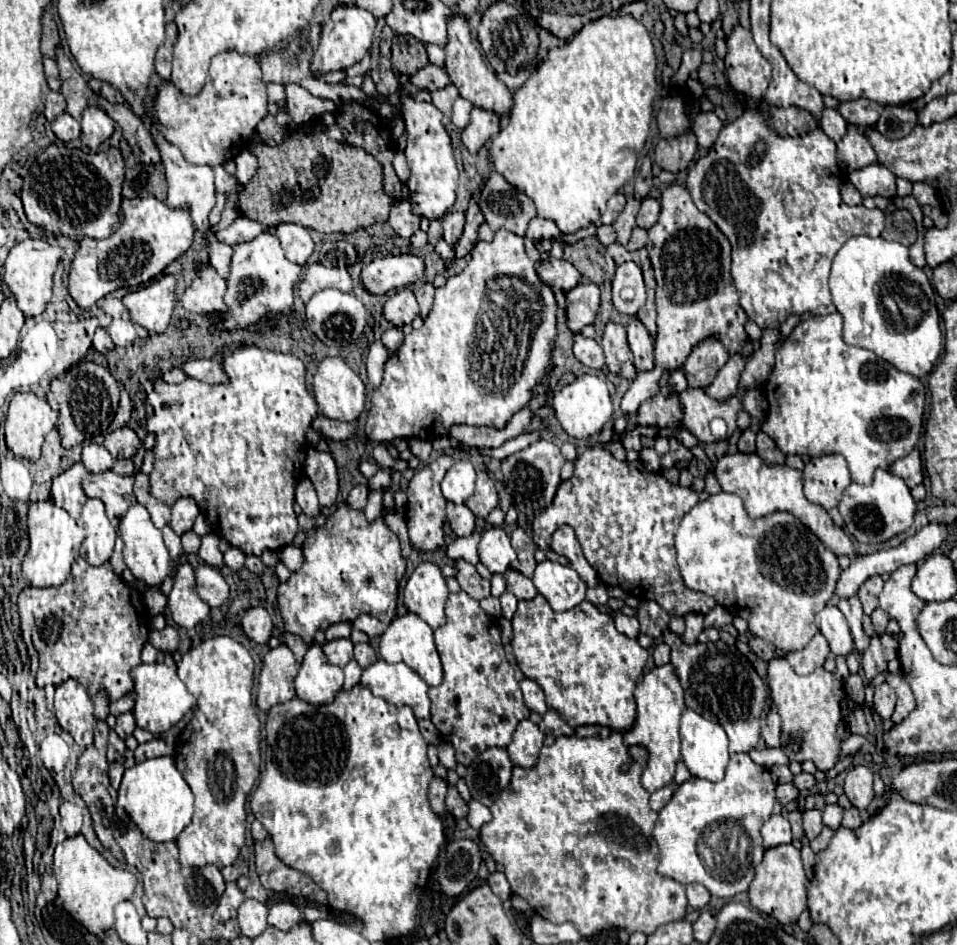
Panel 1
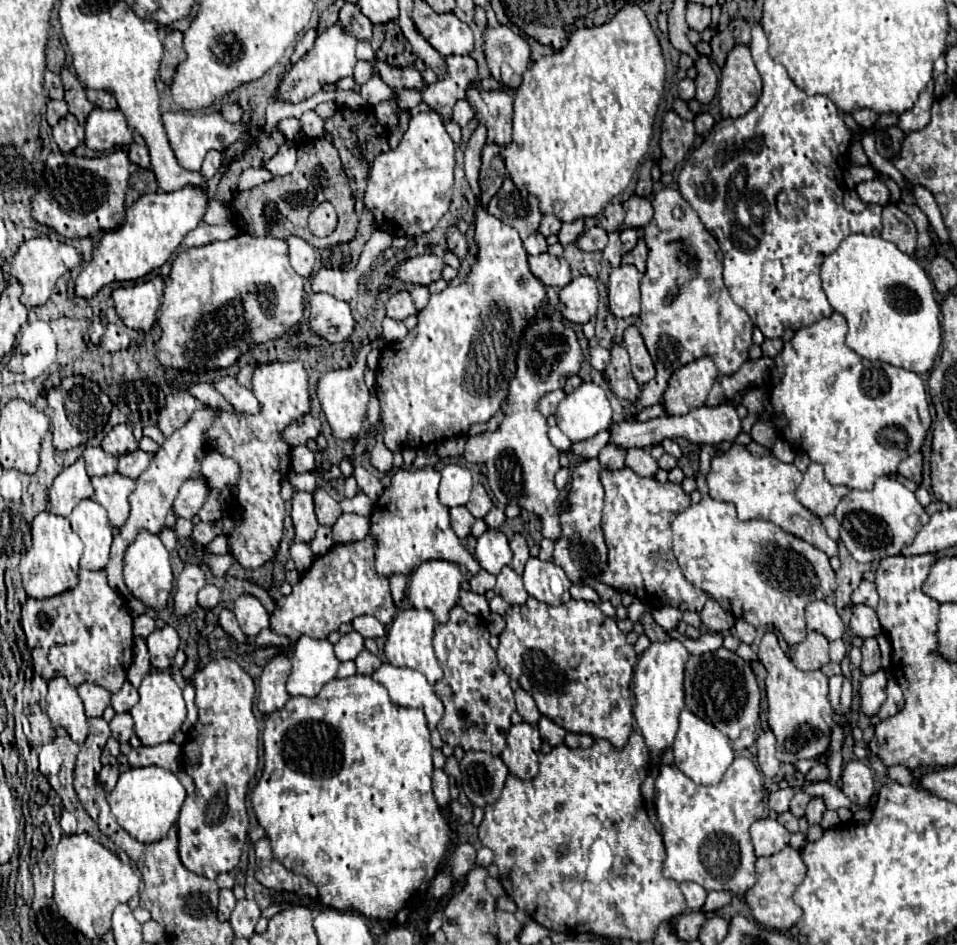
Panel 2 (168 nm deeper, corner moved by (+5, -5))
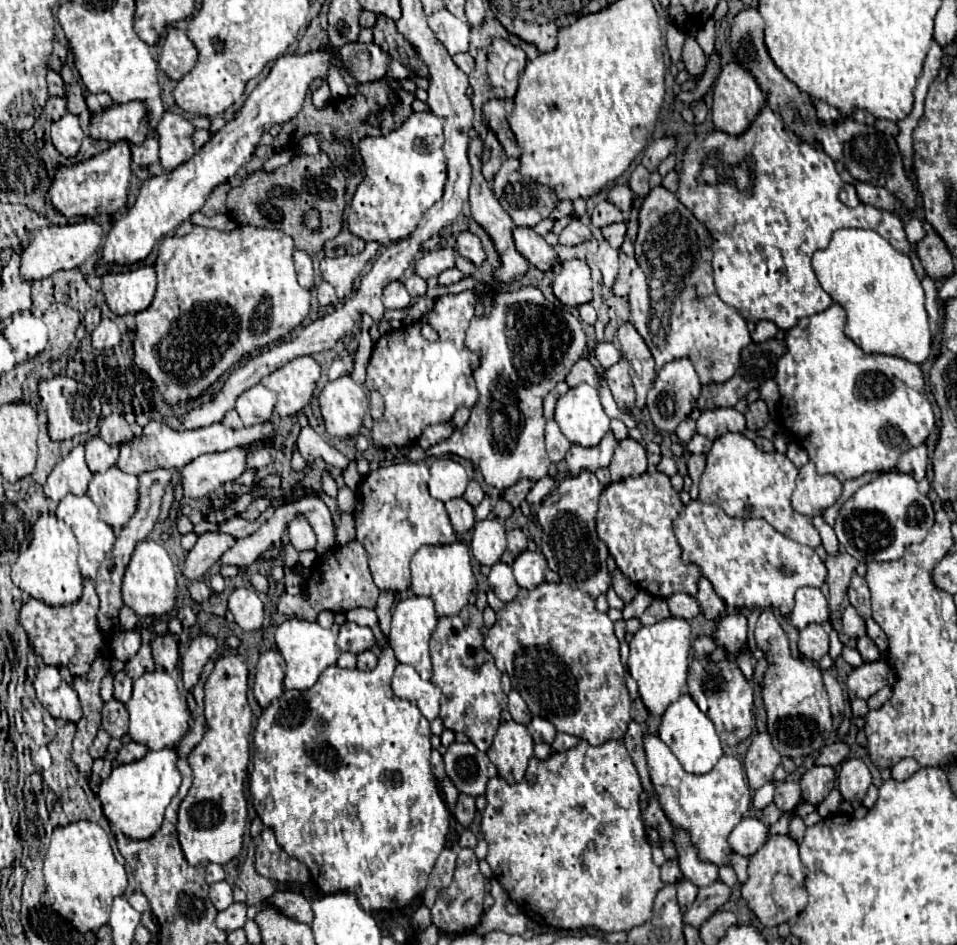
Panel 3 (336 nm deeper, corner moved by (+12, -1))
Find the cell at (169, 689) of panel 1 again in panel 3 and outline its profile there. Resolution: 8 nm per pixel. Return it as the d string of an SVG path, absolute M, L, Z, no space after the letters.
M147 672L133 682L133 696L125 704L131 722L129 722L129 736L133 742L145 744L149 750L173 748L177 746L189 730L189 712L185 698L179 694L175 680L165 672Z

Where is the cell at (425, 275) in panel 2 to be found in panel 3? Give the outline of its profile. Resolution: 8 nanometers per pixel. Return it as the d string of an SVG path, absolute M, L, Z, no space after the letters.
M441 248L441 250L427 250L415 264L415 274L423 280L431 276L439 276L443 270L455 266L455 250Z

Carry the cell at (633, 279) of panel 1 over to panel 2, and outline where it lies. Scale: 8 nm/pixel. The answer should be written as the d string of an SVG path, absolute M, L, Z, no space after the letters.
M622 264L610 272L608 282L608 296L610 296L610 310L618 318L638 316L640 314L640 280L642 274L636 266Z

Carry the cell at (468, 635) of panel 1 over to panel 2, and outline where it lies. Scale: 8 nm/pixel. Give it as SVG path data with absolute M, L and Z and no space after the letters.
M454 606L450 620L438 624L434 632L434 652L444 670L444 678L434 684L434 692L444 702L444 718L438 732L446 744L462 750L484 750L500 754L506 746L510 716L516 710L510 678L498 666L496 652L488 644L488 630L478 616L468 614L462 606Z

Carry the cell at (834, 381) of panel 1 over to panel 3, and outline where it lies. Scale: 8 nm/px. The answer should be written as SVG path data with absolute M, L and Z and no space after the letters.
M833 304L825 312L799 320L799 324L785 334L783 346L787 352L779 358L775 372L781 404L789 414L789 418L785 418L787 428L795 438L803 440L803 450L817 466L817 474L831 474L841 482L859 478L867 472L893 470L897 458L905 450L923 444L935 428L935 416L923 392L925 380L921 368L895 356L865 354L843 334L843 326L845 310L839 304Z

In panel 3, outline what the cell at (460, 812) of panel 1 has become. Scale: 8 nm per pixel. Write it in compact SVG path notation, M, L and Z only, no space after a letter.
M459 794L457 804L455 804L455 810L453 810L457 822L461 826L469 826L471 820L473 820L473 816L475 816L475 812L477 812L475 810L475 800L471 796L467 796L467 794Z

